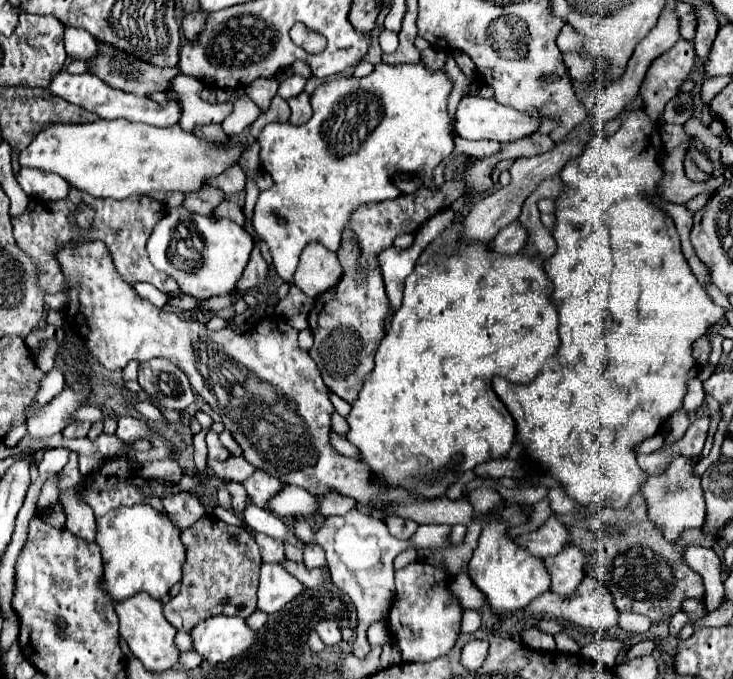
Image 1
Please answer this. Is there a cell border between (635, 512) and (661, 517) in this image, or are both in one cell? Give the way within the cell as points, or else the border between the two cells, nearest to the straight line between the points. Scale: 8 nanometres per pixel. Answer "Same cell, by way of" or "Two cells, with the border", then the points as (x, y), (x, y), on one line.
Two cells, with the border (640, 493), (644, 496), (646, 507), (648, 507), (647, 514), (649, 520), (661, 530), (663, 538), (673, 543)

